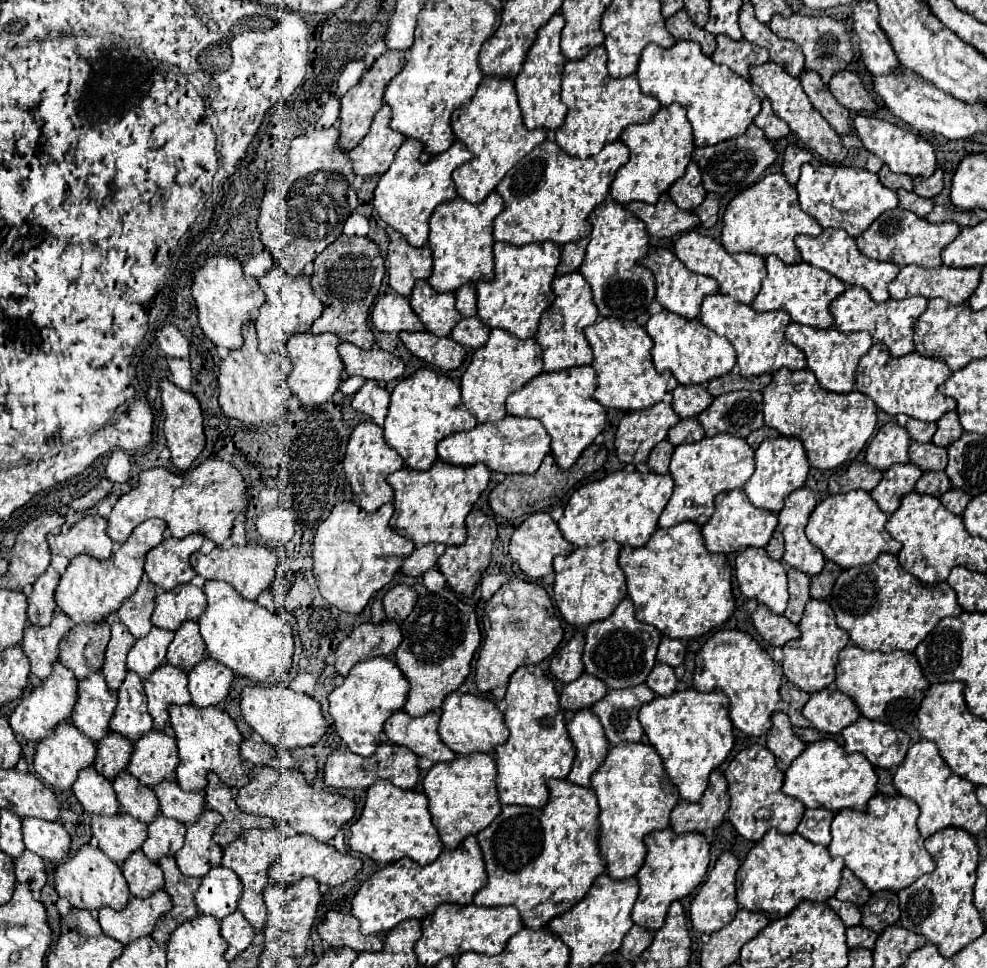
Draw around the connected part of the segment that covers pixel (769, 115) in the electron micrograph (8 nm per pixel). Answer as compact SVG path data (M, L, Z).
M762 98L762 110L760 110L760 114L754 118L754 124L764 130L764 134L766 134L768 140L784 138L784 136L790 132L788 124L774 114L772 104L770 104L768 98Z

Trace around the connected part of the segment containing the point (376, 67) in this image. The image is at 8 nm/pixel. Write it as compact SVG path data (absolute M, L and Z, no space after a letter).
M384 52L374 64L372 68L366 72L366 76L354 86L350 88L342 98L340 98L340 138L338 138L338 146L342 150L352 150L358 146L358 142L366 136L374 114L380 110L380 106L384 104L384 88L388 84L388 80L392 80L392 76L400 74L402 68L406 64L406 52Z

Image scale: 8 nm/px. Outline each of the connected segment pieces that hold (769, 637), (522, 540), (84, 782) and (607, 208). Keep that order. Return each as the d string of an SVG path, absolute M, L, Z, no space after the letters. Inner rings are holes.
M758 604L756 612L752 614L752 622L760 636L770 642L772 646L784 646L788 640L794 640L800 636L800 630L796 624L792 624L788 618L770 612L770 608Z
M536 512L532 516L528 516L518 528L516 532L512 534L512 540L510 540L510 556L512 560L520 566L520 570L532 578L532 580L540 580L544 578L546 574L552 574L552 560L554 556L558 554L564 554L568 556L570 552L574 550L574 546L570 542L566 542L562 536L560 536L560 530L556 526L556 522L550 518L550 514L546 512Z
M94 768L82 770L72 790L84 810L90 814L114 816L120 810L112 782L94 772Z
M602 202L592 210L590 224L590 244L586 248L580 274L592 288L594 304L600 316L636 320L638 316L648 314L648 308L656 296L656 282L648 268L636 264L638 260L646 258L650 248L650 236L644 222L618 202Z

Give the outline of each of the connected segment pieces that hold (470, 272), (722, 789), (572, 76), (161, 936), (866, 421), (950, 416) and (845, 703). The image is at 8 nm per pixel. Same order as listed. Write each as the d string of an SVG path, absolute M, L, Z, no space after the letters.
M492 192L480 204L468 204L462 198L456 198L448 204L440 204L430 218L430 238L428 246L434 258L434 274L428 280L436 292L456 292L468 282L492 280L494 278L494 238L492 238L492 222L502 212L502 198Z
M714 772L710 776L708 788L704 792L702 802L692 804L682 800L674 810L672 810L672 830L676 834L686 834L686 832L700 832L704 834L706 830L714 830L724 822L724 814L730 808L730 796L726 788L726 778L720 772Z
M596 46L586 58L576 62L566 62L562 72L562 102L568 106L566 122L556 130L556 144L568 154L576 158L588 158L598 154L606 144L616 142L622 130L630 124L644 124L652 118L660 104L656 98L644 94L636 80L636 74L628 78L610 78L606 70L606 50L604 46Z
M162 858L160 868L164 872L164 890L170 894L174 908L162 916L162 920L156 924L156 930L152 932L152 938L158 944L166 944L168 936L184 922L194 920L198 916L198 908L194 904L194 892L200 886L198 878L188 878L178 872L178 866L174 858Z
M780 368L778 372L772 374L772 382L764 388L762 396L764 396L764 410L762 410L764 424L778 430L782 436L800 438L804 444L804 450L808 454L810 466L814 466L818 470L830 470L830 468L836 468L848 460L854 460L876 428L876 410L878 408L868 396L860 394L858 390L852 390L848 394L826 392L808 368L796 370L796 372L788 370L788 368Z
M946 412L946 416L938 420L938 430L936 430L932 442L936 446L946 448L948 444L952 444L952 440L958 440L962 436L962 432L964 430L962 430L962 426L958 422L958 414L956 412Z
M824 688L810 696L804 706L804 716L820 732L840 734L848 724L860 718L860 712L852 698L848 698L840 690Z

